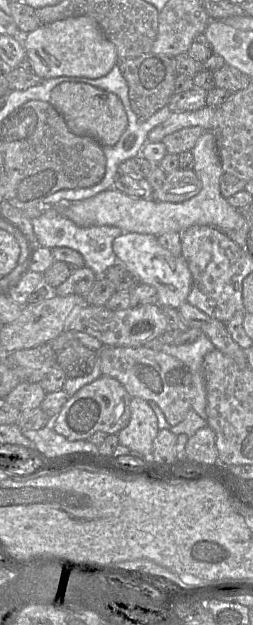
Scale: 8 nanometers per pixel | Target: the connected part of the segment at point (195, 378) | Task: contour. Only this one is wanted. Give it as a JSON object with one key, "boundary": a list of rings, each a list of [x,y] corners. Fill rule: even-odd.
{"boundary":[[[202,334],[191,344],[175,345],[163,344],[160,342],[159,337],[156,340],[145,343],[143,347],[160,350],[179,359],[188,366],[191,371],[192,384],[195,390],[192,409],[203,419],[207,420],[207,394],[205,378],[203,376],[203,360],[207,353],[215,349],[211,340],[205,334]]]}

